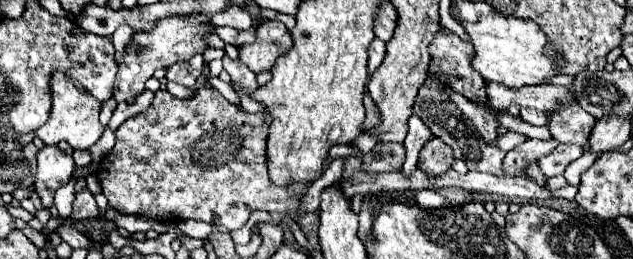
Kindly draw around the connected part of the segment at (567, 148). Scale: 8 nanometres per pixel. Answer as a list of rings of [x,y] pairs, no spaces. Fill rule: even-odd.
[[[560,143],[550,155],[546,155],[546,157],[542,157],[542,159],[538,161],[538,167],[540,167],[542,173],[548,175],[548,177],[562,175],[564,169],[566,169],[572,161],[576,161],[578,157],[582,157],[582,155],[584,155],[584,149],[582,149],[582,147],[578,147],[578,145],[562,145],[562,143]]]

